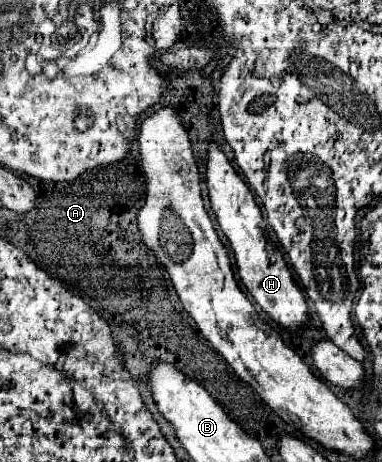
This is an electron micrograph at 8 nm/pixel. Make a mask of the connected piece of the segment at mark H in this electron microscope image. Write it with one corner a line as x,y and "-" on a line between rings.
208,141
208,163
206,163
206,183
208,183
208,195
212,211
218,219
218,225
222,233
228,237
230,247
236,257
238,273
242,285
248,289
248,293
254,297
254,301
282,327
290,331
298,331
308,323
308,307
306,299
296,285
284,257
268,259
266,251
266,221
260,213
260,207
254,201
252,191
248,185
240,179
232,163
228,161
226,153
220,149
216,141

